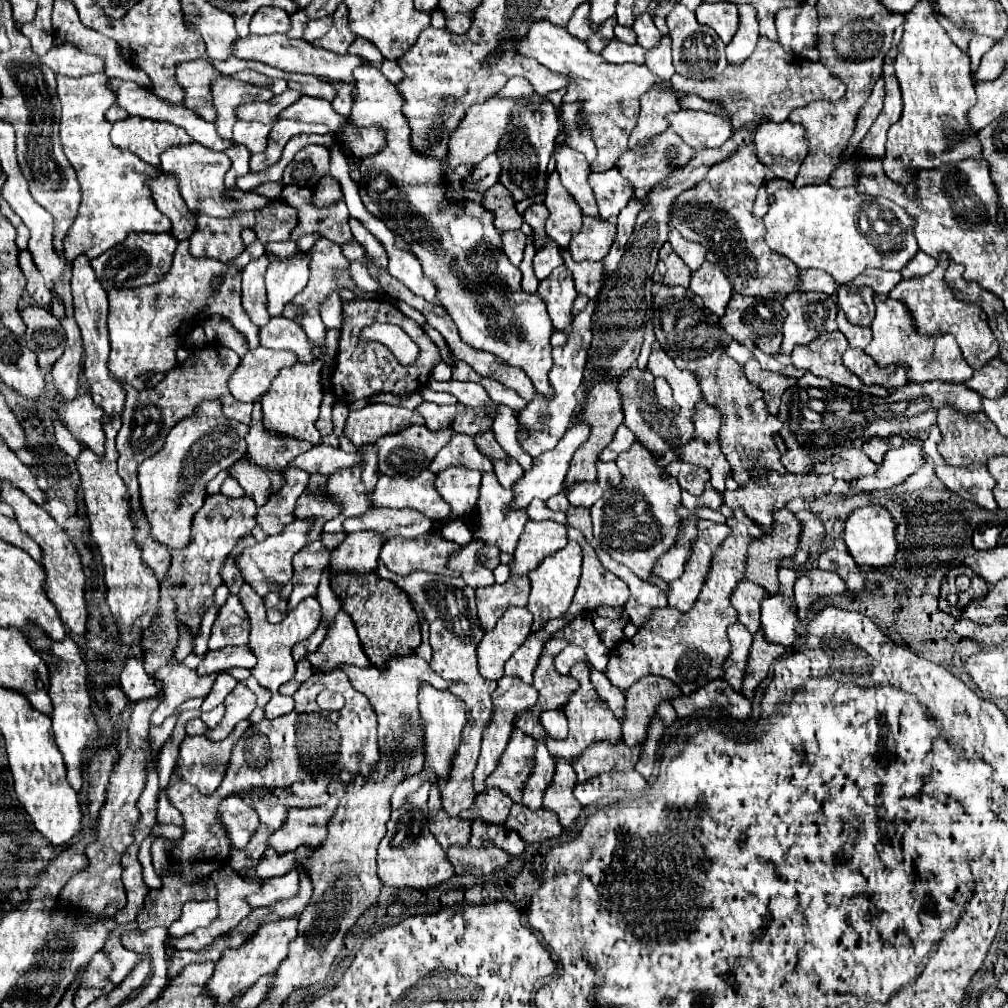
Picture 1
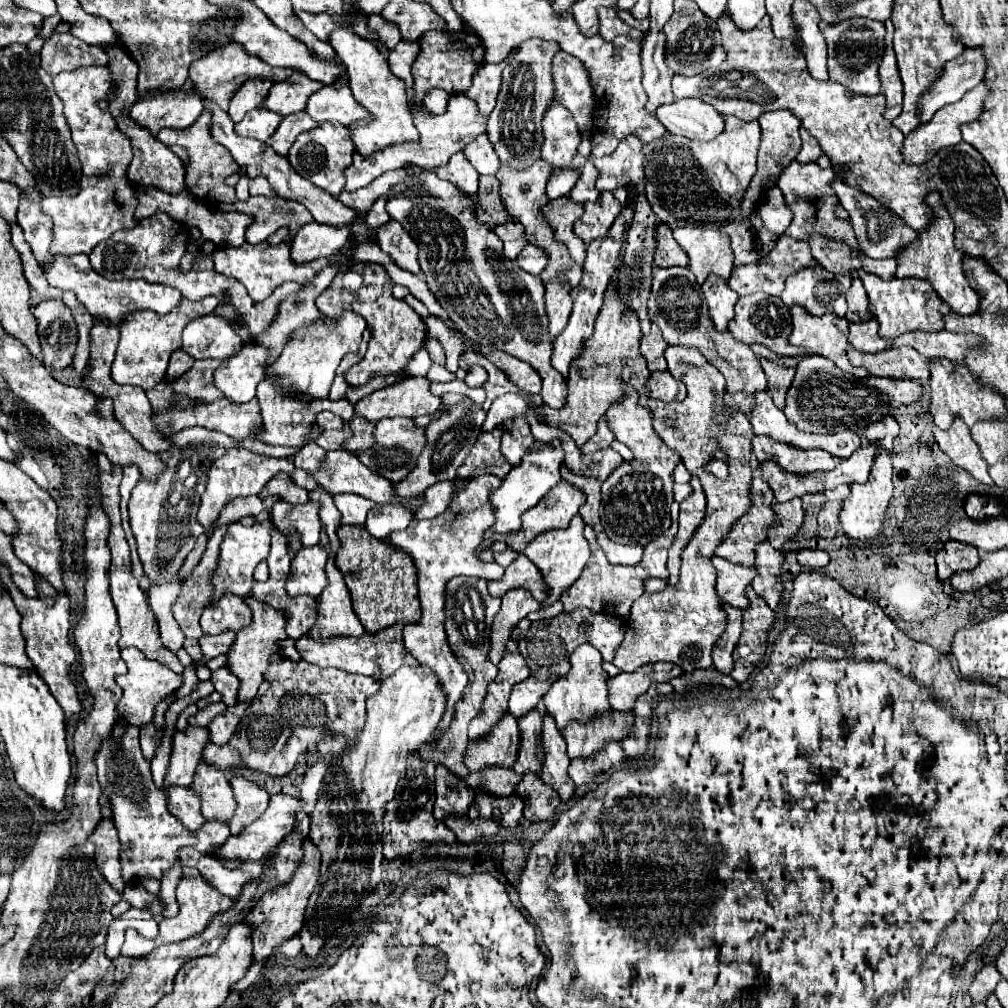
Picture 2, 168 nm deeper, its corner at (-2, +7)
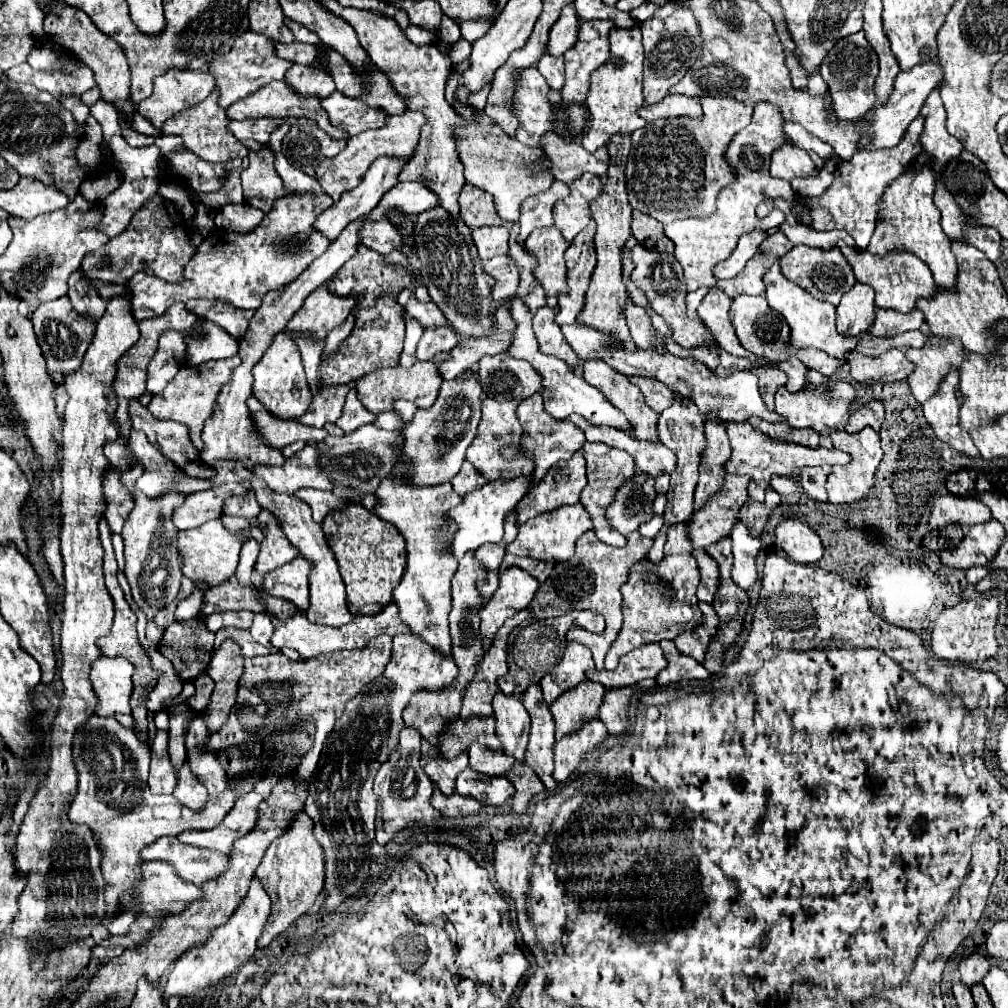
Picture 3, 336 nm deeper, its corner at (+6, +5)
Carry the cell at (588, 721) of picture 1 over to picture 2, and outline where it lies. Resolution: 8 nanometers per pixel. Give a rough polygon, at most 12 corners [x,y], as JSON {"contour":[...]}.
{"contour":[[592,644],[542,698],[556,722],[610,710],[602,656]]}

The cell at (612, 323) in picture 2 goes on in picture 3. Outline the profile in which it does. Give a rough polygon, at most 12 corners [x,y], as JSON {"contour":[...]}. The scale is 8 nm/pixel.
{"contour":[[618,136],[600,198],[598,264],[578,324],[614,334],[636,352],[624,306],[620,250],[630,238],[632,208]]}

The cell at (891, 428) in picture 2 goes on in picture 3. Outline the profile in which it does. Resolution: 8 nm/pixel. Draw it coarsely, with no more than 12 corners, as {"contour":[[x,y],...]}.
{"contour":[[870,402],[856,410],[846,432],[866,426],[880,432],[884,422],[882,402]]}

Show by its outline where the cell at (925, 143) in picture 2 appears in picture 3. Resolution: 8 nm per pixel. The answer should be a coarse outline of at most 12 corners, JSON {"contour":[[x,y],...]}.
{"contour":[[918,116],[894,148],[860,150],[804,224],[866,248],[886,188],[922,152]]}

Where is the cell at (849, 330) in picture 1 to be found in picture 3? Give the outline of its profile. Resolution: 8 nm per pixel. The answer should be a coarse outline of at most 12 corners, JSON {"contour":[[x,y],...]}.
{"contour":[[876,308],[868,334],[892,338],[924,330],[920,310],[904,318],[894,310]]}

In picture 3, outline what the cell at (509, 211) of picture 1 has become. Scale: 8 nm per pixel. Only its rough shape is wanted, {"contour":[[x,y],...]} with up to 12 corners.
{"contour":[[466,184],[460,218],[468,228],[510,226],[496,214],[492,196]]}

